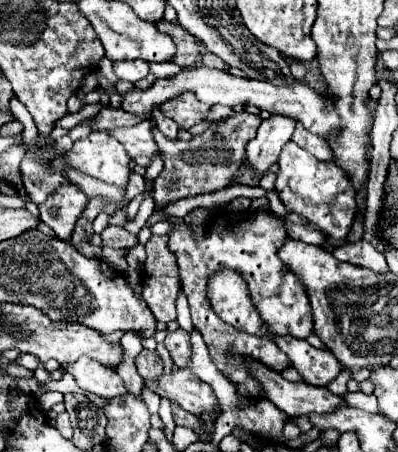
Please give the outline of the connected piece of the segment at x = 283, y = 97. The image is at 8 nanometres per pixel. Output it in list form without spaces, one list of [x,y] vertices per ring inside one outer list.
[[[188,66],[182,68],[176,76],[170,78],[158,78],[148,90],[132,90],[128,94],[121,94],[121,108],[126,112],[140,116],[140,118],[150,118],[152,110],[170,98],[178,98],[184,92],[194,92],[196,98],[206,104],[206,106],[216,106],[216,104],[224,104],[224,106],[236,106],[236,104],[254,104],[260,110],[266,110],[270,114],[280,114],[280,116],[288,116],[294,120],[304,122],[304,126],[318,136],[328,136],[332,130],[340,128],[340,120],[338,116],[328,108],[330,102],[326,100],[326,96],[322,96],[320,92],[312,90],[308,84],[296,82],[292,86],[274,86],[270,82],[264,80],[250,80],[250,78],[236,78],[224,70],[216,70],[216,68],[208,68],[208,66]]]

